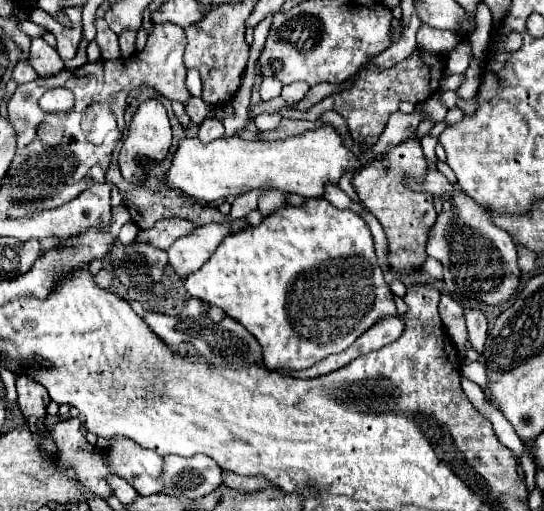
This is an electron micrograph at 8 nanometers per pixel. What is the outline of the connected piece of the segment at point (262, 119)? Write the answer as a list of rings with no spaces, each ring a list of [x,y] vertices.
[[[259,114],[253,124],[257,130],[273,130],[277,124],[281,122],[281,116],[279,114]]]

